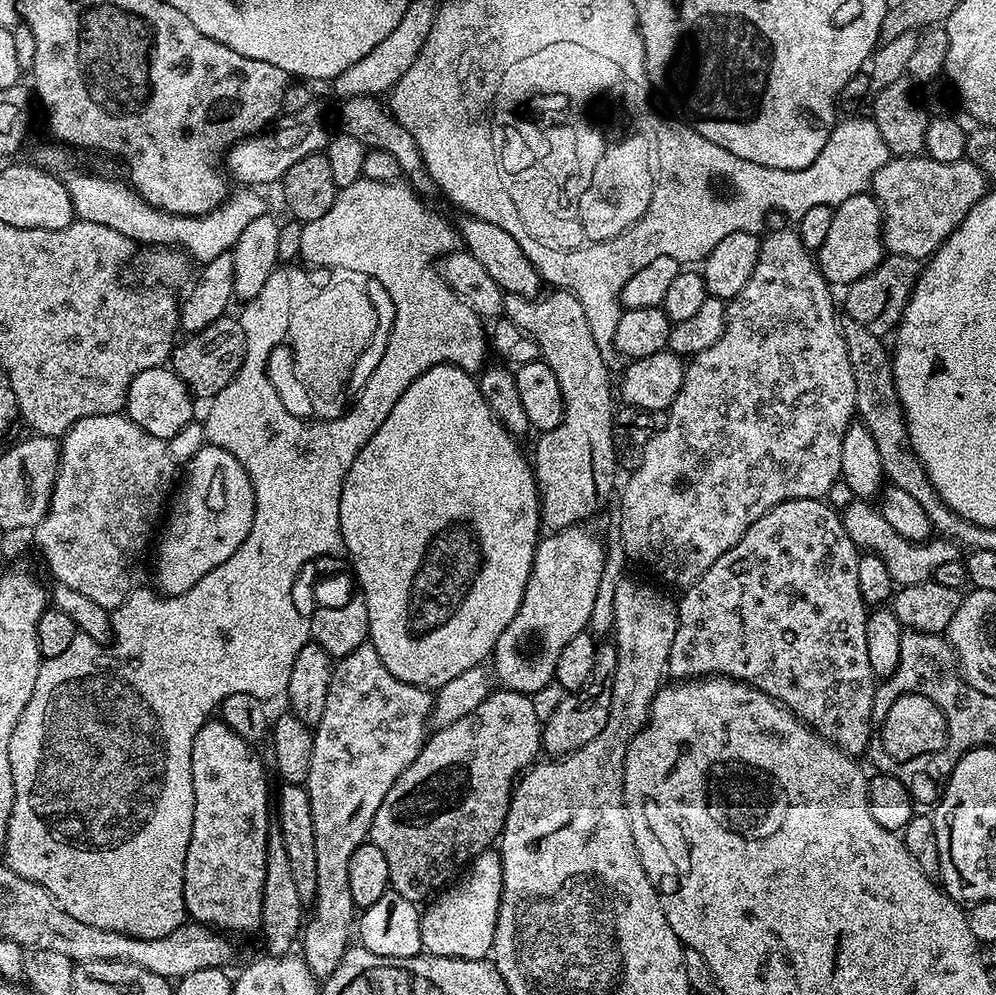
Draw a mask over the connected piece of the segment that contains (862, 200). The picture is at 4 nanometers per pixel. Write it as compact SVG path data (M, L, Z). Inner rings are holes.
M859 192L854 194L854 198L846 198L846 202L835 205L834 222L830 222L826 242L822 242L814 259L829 285L847 286L870 274L870 270L877 268L885 255L884 216L880 212L880 203L868 192Z

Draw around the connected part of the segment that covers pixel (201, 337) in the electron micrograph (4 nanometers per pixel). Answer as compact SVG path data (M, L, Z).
M226 314L218 318L218 322L210 322L206 330L198 330L181 339L172 349L170 367L178 374L178 378L182 378L193 397L217 396L222 390L226 390L226 386L238 374L246 354L246 334L243 323L236 320L231 320L231 315Z

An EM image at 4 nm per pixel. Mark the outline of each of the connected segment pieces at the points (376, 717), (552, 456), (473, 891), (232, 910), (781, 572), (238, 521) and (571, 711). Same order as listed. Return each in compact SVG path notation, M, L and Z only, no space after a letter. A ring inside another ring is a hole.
M371 642L335 661L330 686L326 690L326 710L322 710L322 718L315 724L312 734L312 757L306 785L314 818L314 850L318 850L318 888L316 902L311 905L310 915L302 928L302 955L317 978L331 975L344 951L350 947L351 940L348 939L354 936L354 917L358 909L350 898L348 885L350 854L369 839L374 814L378 814L382 798L386 798L390 786L394 786L406 766L410 766L424 749L424 741L430 735L433 707L433 693L394 678L394 674L382 666L382 658L378 658L378 650Z
M552 290L552 293L541 294L535 298L530 296L509 296L504 298L504 316L510 322L514 322L514 326L518 326L526 334L530 334L530 338L534 338L534 342L538 342L538 350L540 351L540 359L544 361L546 366L550 366L562 392L562 402L564 403L564 417L562 422L558 422L558 426L554 426L554 430L539 433L540 441L536 444L536 460L534 456L534 471L536 473L536 482L540 490L540 518L543 527L548 530L559 530L561 528L575 528L588 522L591 516L596 516L604 508L604 503L612 496L612 487L616 484L616 472L618 473L618 465L616 462L616 451L614 450L614 438L612 437L612 418L614 415L614 407L612 408L612 396L614 400L614 376L610 373L610 366L602 358L598 342L594 342L594 334L590 334L590 322L586 322L586 310L582 310L582 302L578 302L578 298L574 298L572 292L563 290Z
M489 850L478 854L467 865L464 874L464 880L457 879L449 883L427 905L429 908L425 907L421 911L420 946L429 956L483 960L491 953L498 922L498 906L502 898L502 862L499 851Z
M209 718L192 739L194 826L184 867L184 911L195 923L224 934L260 928L262 886L266 882L266 850L270 823L270 792L264 777L265 761L253 745L243 740L219 718Z
M823 499L818 500L787 500L778 506L774 506L758 522L746 530L744 537L733 548L726 550L698 582L694 582L689 588L683 589L678 600L678 615L676 617L676 633L674 642L670 646L670 658L668 659L667 675L673 681L683 682L693 678L711 678L723 676L730 680L743 680L753 688L762 690L770 698L774 698L789 708L808 727L813 728L824 740L829 740L836 748L841 748L849 756L856 758L867 753L868 743L874 738L874 725L872 722L872 707L874 706L874 694L878 687L877 677L870 670L870 658L866 658L866 621L869 609L866 607L862 594L858 590L858 562L861 553L856 544L849 538L844 529L844 522L839 511L824 505Z
M205 443L204 448L198 450L198 454L194 454L192 461L183 469L182 480L183 476L184 485L181 488L179 485L175 489L170 500L170 507L166 512L166 519L163 521L158 532L158 539L155 541L155 544L157 543L157 585L155 584L155 587L164 596L186 594L186 590L198 586L198 582L202 582L202 578L206 578L206 574L210 574L210 570L214 570L214 566L222 566L222 562L226 562L226 558L230 558L230 554L234 554L234 550L238 550L238 546L242 546L242 542L246 542L246 534L250 534L250 526L254 522L256 513L256 499L252 483L242 462L238 462L238 458L234 458L234 454L213 444Z
M603 642L596 645L596 657L594 658L594 670L590 674L579 692L565 694L561 698L557 709L550 714L548 720L542 724L542 748L547 755L552 758L568 756L572 752L578 751L586 742L598 738L602 730L606 727L606 722L610 718L610 702L612 701L612 683L614 674L618 666L615 643Z

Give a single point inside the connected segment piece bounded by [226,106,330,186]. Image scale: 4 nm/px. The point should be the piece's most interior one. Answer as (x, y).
(263, 158)

